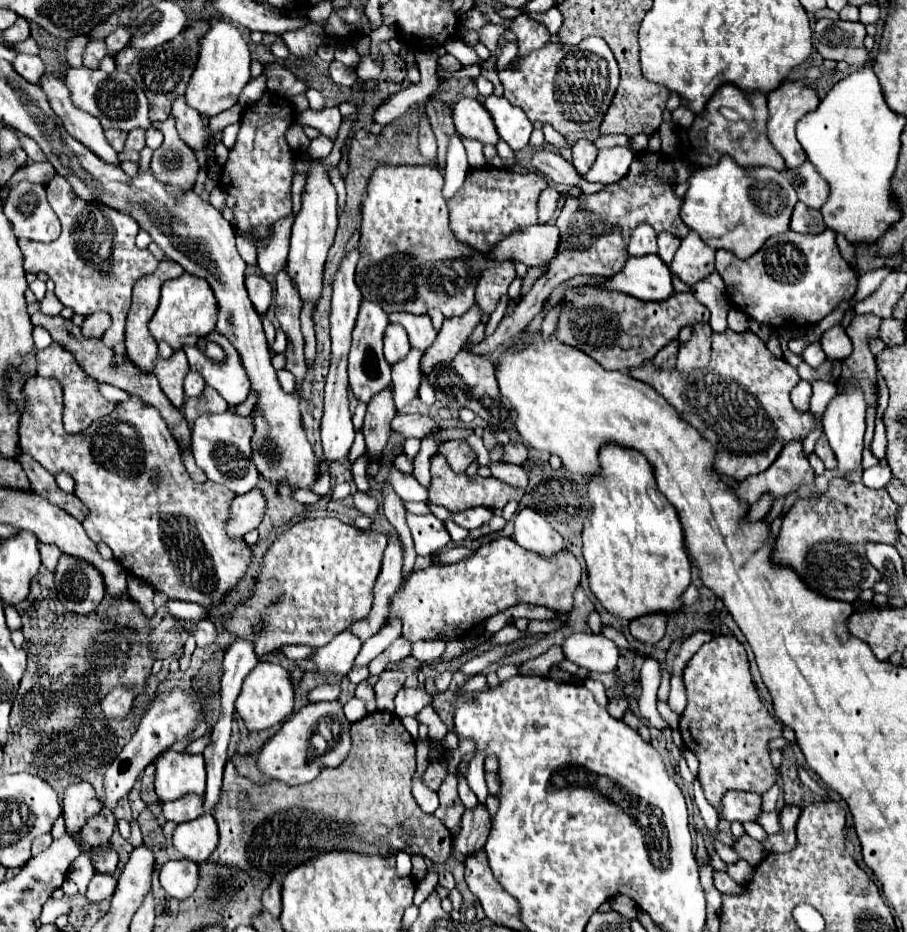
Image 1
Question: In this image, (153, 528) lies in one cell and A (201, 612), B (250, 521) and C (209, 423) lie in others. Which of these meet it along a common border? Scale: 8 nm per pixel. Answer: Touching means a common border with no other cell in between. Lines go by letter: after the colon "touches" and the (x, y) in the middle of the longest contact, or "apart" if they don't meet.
A: touches (191, 601)
B: touches (226, 522)
C: touches (225, 486)

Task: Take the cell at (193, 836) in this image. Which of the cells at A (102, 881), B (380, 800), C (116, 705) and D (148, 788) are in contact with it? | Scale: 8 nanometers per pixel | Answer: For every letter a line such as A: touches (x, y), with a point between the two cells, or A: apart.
A: apart
B: touches (217, 834)
C: apart
D: apart

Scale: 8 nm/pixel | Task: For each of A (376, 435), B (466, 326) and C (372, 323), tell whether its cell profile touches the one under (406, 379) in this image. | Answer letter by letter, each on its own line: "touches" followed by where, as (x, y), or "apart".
A: touches (393, 398)
B: touches (419, 365)
C: touches (391, 374)

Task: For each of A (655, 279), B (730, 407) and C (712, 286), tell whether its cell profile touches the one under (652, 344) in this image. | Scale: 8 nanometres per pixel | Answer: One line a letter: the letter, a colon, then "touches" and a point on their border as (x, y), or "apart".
A: touches (632, 296)
B: touches (640, 364)
C: touches (702, 304)

